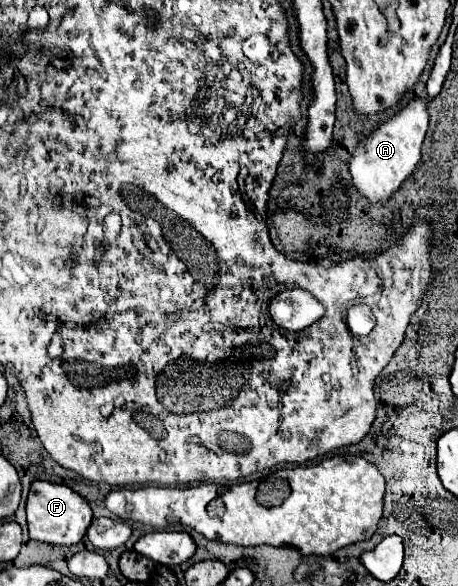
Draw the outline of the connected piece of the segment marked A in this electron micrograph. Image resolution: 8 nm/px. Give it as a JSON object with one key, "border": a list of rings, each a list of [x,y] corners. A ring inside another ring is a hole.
{"border":[[[416,98],[406,108],[400,108],[396,116],[388,118],[378,130],[374,130],[362,142],[362,146],[356,148],[354,158],[350,160],[352,186],[358,190],[362,198],[368,200],[368,204],[388,202],[404,184],[404,180],[412,176],[416,164],[420,162],[420,150],[426,130],[428,130],[426,100]]]}

